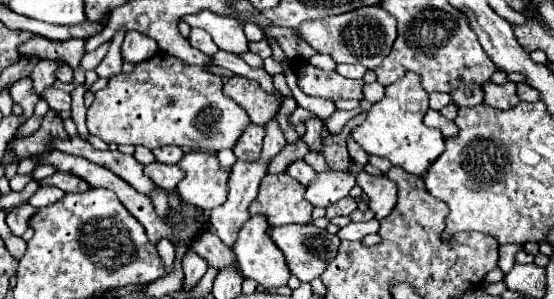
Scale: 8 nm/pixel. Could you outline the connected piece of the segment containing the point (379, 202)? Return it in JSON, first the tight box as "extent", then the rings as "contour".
{"extent":[357,171,397,221],"contour":[[[363,171],[357,175],[357,185],[361,185],[365,195],[369,197],[369,207],[375,211],[375,219],[381,221],[393,211],[397,203],[397,185],[389,177],[371,177]]]}

